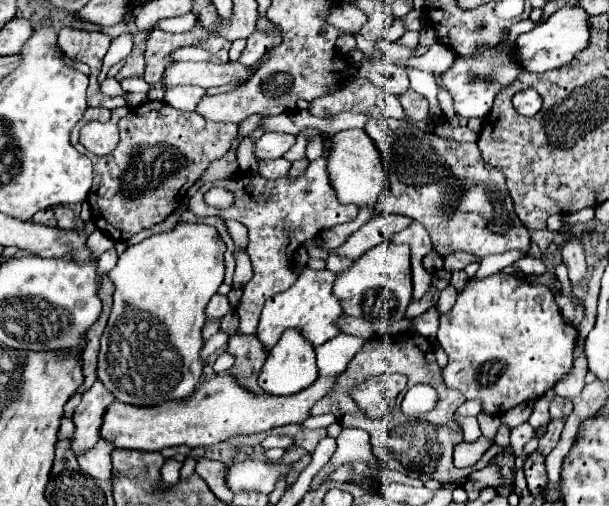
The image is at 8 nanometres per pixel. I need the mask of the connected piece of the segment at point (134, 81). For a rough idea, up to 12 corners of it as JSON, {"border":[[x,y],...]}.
{"border":[[124,78],[120,84],[126,92],[148,94],[152,86],[142,78]]}

